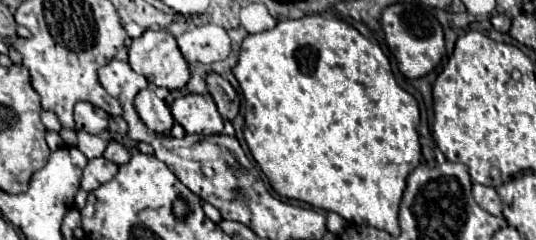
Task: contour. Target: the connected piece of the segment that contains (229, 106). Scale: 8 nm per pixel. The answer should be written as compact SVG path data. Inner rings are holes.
M210 73L206 77L206 83L208 83L208 93L214 97L214 103L218 107L218 113L222 115L222 119L232 121L240 109L240 97L234 91L234 87L216 73Z

